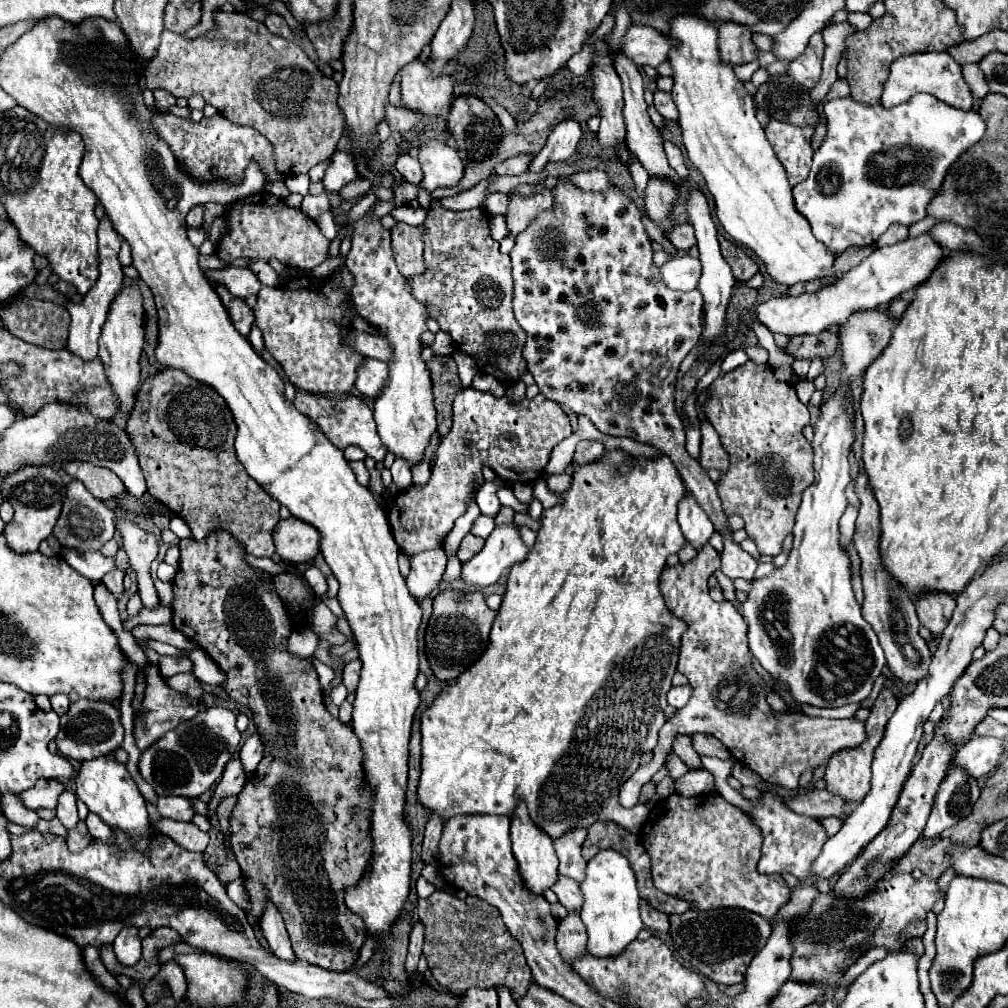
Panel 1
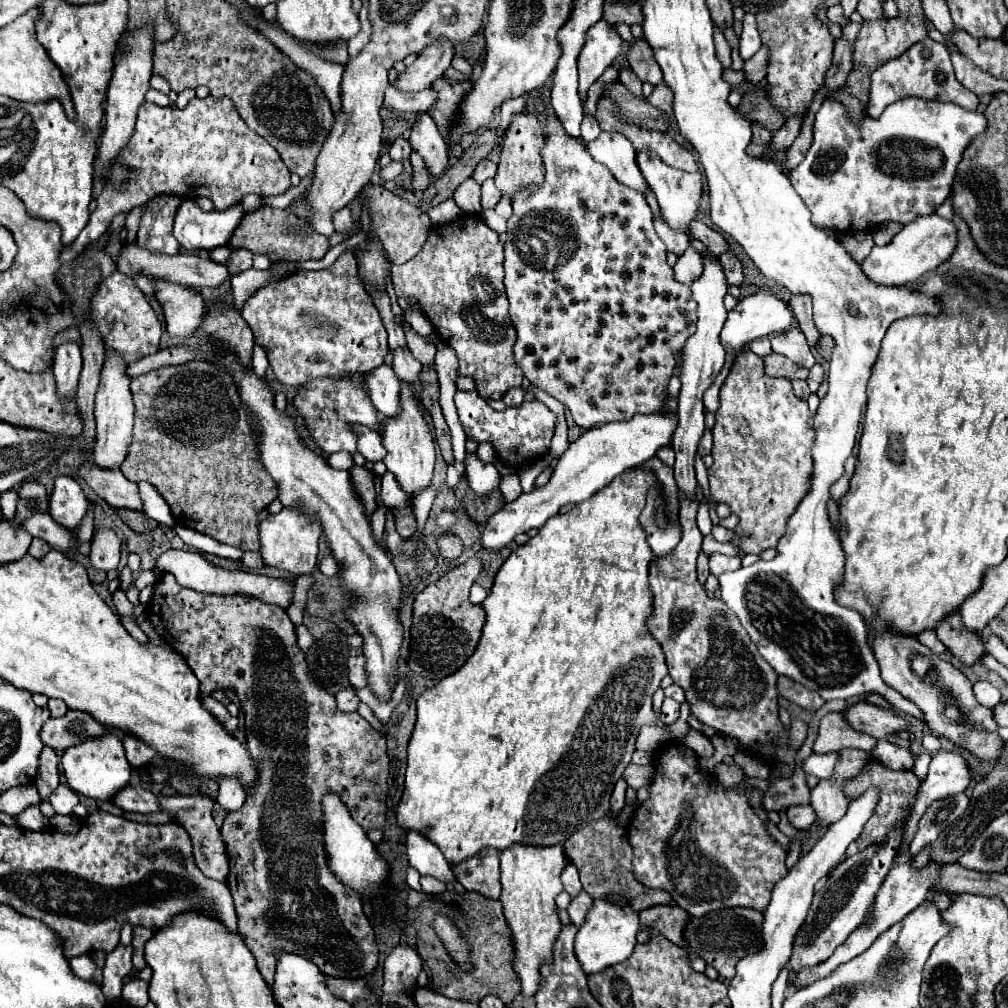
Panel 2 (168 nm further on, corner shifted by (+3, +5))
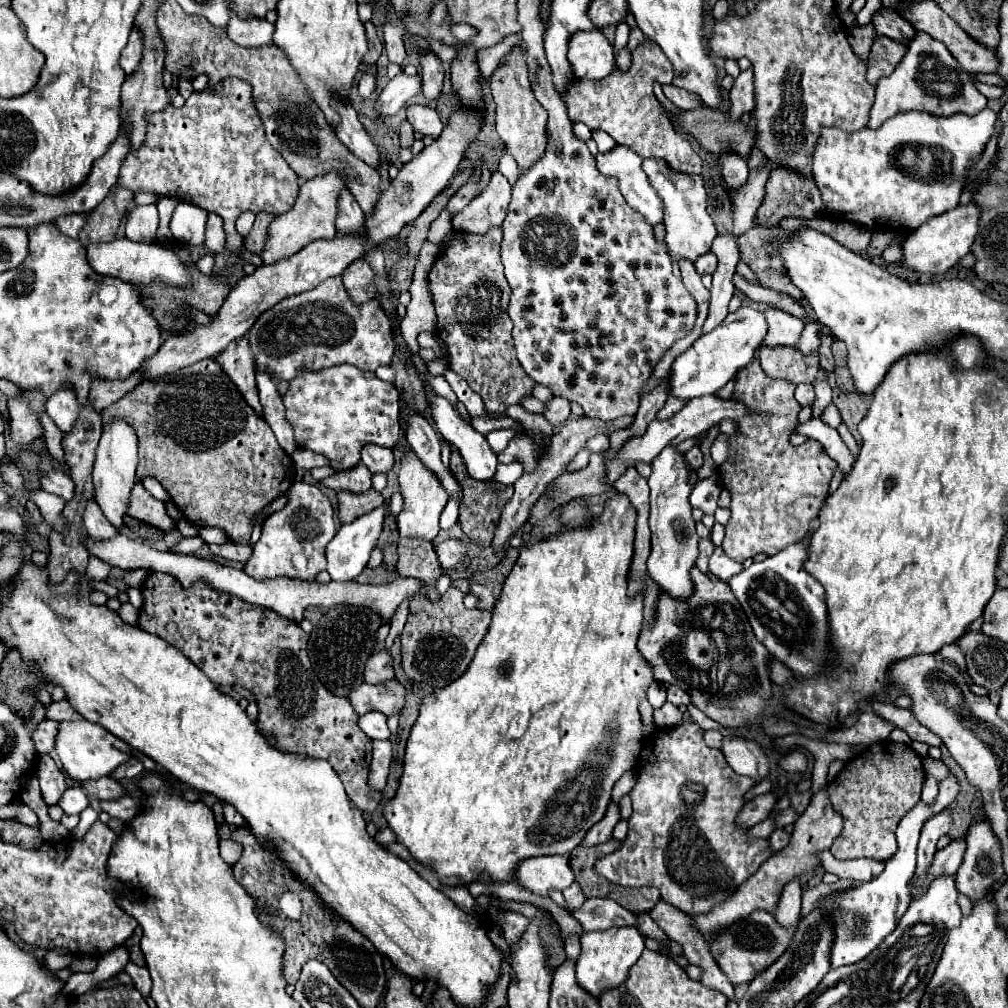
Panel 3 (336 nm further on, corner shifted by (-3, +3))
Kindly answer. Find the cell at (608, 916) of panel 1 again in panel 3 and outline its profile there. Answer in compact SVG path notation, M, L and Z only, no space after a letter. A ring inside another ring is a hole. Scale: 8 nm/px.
M623 927L623 929L609 929L597 933L585 933L581 937L581 955L577 959L577 983L593 997L599 997L605 989L615 989L627 981L629 969L639 959L643 945L643 935L637 929Z

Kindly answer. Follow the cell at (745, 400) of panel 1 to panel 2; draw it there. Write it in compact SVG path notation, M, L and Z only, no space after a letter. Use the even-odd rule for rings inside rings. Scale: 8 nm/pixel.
M745 349L735 357L735 363L721 385L719 391L719 409L715 413L713 427L713 467L709 469L709 491L711 501L725 503L739 517L737 533L739 541L733 541L743 549L743 553L761 555L769 547L777 547L777 541L785 533L787 519L795 511L799 499L809 489L809 471L811 465L811 445L813 431L807 427L811 413L807 409L807 401L795 397L789 379L775 379L765 375L763 359L753 351Z

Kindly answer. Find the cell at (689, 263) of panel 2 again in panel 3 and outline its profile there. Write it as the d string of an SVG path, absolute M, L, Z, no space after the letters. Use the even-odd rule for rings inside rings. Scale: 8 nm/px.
M709 251L709 253L705 253L705 255L701 255L697 261L695 261L695 269L697 269L697 273L699 275L705 275L705 273L713 273L715 269L717 269L717 257Z

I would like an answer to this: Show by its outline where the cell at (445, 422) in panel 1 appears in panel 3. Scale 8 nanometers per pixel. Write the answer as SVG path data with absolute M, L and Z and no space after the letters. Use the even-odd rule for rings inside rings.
M451 447L451 459L449 459L449 469L455 475L455 479L459 481L459 485L463 487L463 503L459 507L459 525L463 529L463 533L469 537L471 543L489 547L493 533L495 533L495 525L499 523L501 511L507 505L507 501L513 495L513 485L501 485L501 483L491 483L491 481L475 481L469 477L463 459L459 457L459 451L455 447Z

